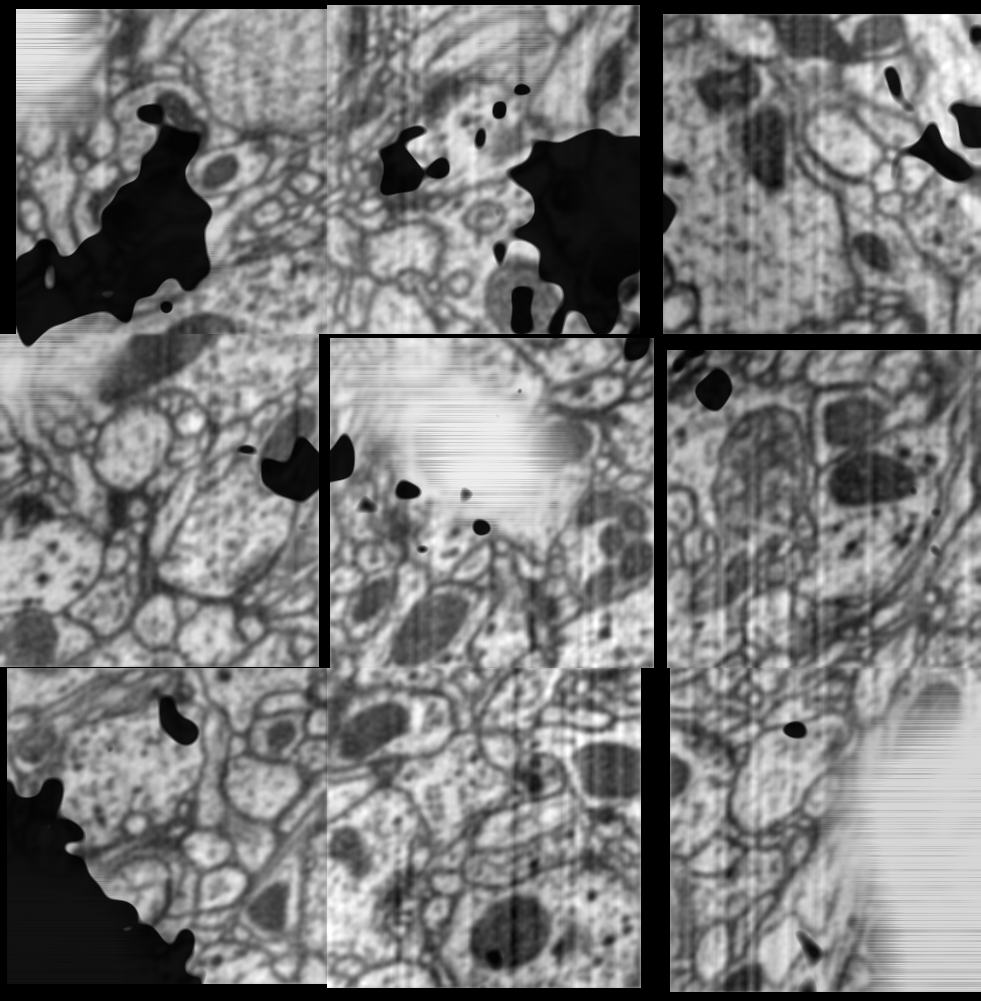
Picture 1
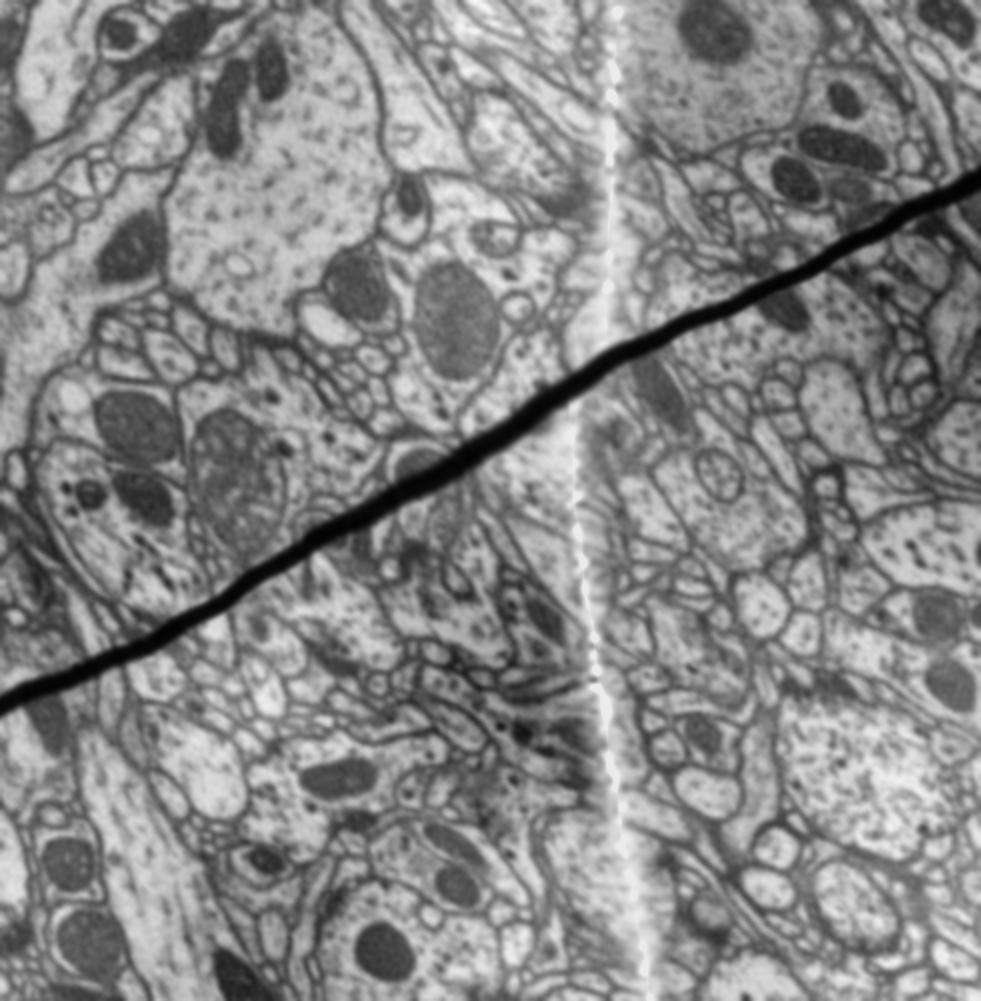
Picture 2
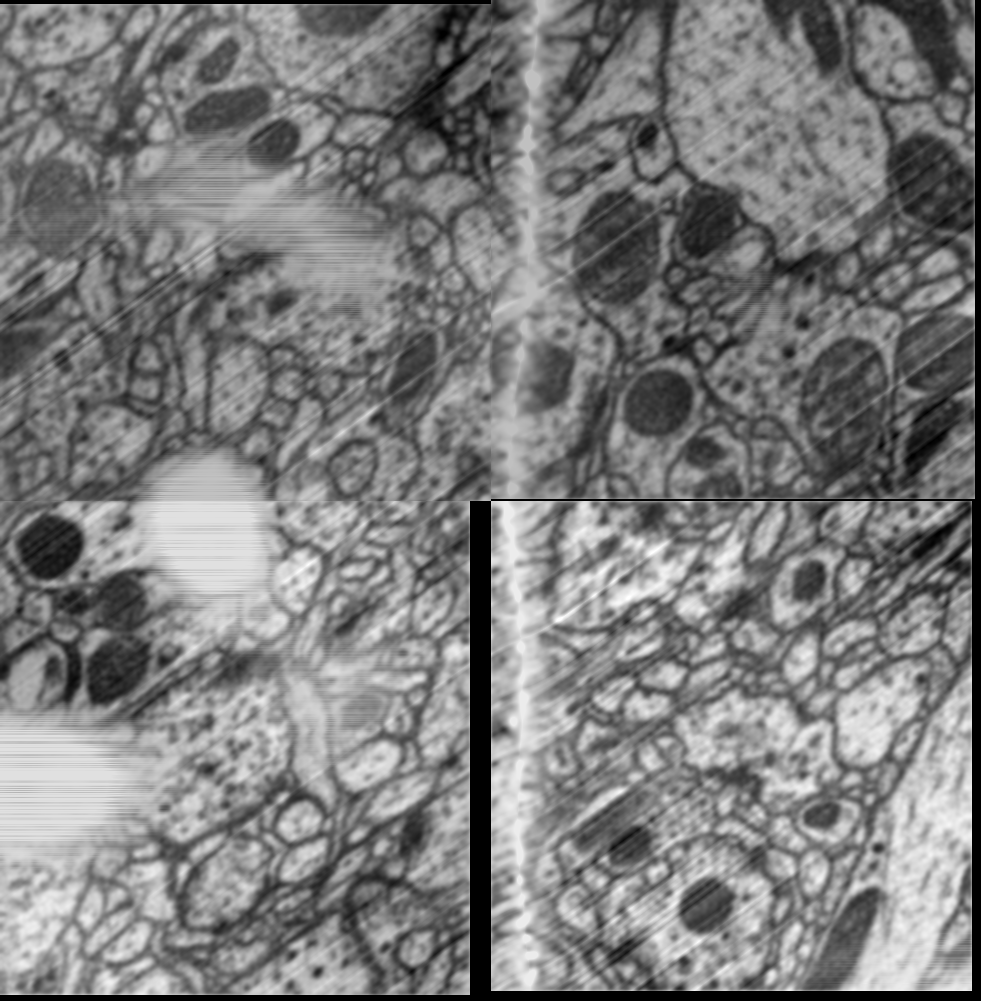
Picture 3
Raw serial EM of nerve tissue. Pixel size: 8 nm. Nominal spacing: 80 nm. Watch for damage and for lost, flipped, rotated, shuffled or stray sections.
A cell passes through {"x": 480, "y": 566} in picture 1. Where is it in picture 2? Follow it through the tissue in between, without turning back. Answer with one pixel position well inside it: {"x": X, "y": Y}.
{"x": 496, "y": 531}

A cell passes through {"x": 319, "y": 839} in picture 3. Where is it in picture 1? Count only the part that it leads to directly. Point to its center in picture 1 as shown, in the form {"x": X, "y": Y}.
{"x": 221, "y": 888}

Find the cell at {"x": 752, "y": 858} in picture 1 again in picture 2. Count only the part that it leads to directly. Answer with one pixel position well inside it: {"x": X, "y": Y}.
{"x": 285, "y": 896}

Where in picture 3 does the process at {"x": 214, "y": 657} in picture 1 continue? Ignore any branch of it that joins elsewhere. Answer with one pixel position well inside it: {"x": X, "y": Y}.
{"x": 293, "y": 580}

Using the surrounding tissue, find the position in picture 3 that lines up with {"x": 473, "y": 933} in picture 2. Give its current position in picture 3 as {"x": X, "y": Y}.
{"x": 616, "y": 890}

